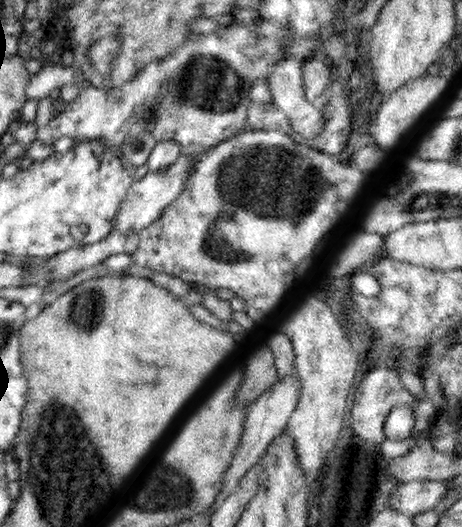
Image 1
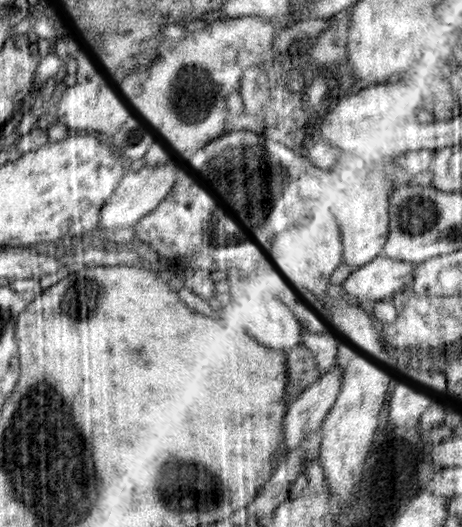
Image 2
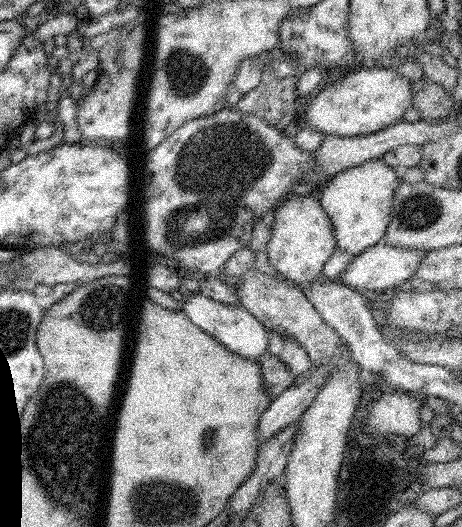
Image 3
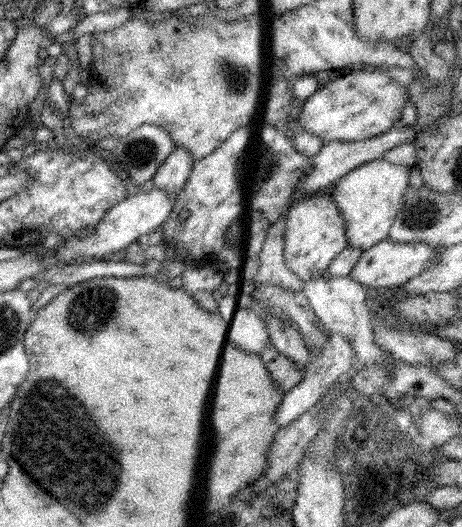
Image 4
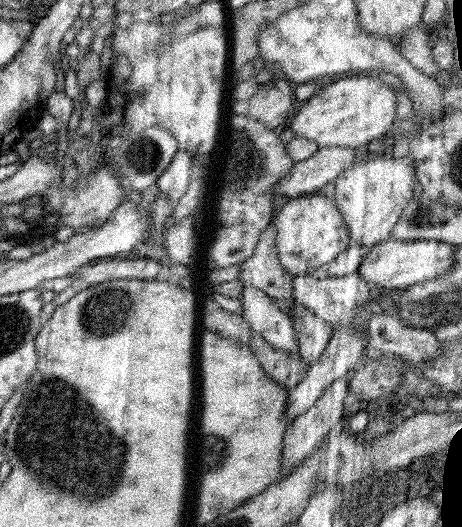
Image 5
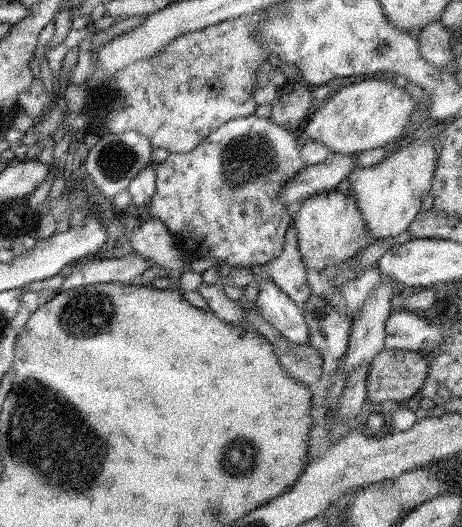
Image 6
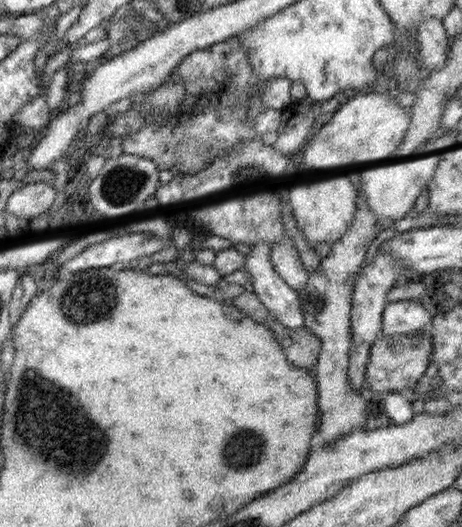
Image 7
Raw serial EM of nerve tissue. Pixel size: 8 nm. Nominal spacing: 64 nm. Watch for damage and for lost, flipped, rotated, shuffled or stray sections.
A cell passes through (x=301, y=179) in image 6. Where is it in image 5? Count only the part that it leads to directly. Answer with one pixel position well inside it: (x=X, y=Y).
(x=309, y=176)

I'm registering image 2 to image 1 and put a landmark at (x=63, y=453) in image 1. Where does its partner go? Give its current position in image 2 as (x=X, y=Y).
(x=39, y=437)

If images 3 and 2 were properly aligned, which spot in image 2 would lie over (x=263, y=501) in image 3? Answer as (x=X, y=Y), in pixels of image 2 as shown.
(x=299, y=493)

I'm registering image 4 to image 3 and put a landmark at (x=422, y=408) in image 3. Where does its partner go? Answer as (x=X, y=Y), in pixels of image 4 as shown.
(x=416, y=407)

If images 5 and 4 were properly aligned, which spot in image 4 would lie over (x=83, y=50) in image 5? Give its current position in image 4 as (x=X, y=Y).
(x=69, y=51)

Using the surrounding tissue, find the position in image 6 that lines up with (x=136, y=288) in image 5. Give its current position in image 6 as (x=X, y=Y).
(x=112, y=288)

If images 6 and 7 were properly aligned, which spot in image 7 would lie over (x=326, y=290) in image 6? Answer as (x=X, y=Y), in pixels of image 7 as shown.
(x=323, y=275)

